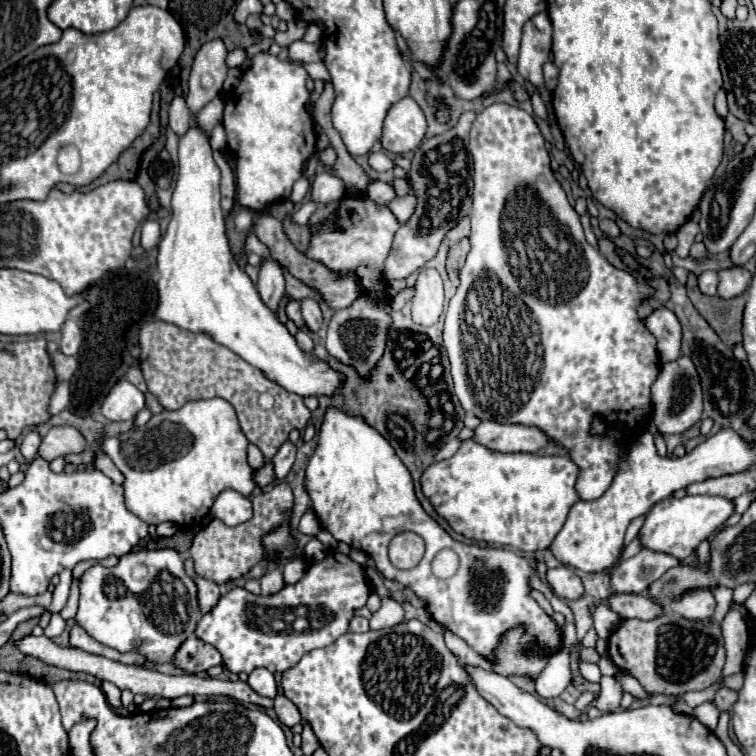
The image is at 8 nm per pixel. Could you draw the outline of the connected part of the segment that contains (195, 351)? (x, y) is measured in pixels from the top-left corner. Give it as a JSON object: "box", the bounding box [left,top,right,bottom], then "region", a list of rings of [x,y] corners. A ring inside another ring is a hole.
{"box":[139,324,311,487],"region":[[[145,324],[139,334],[139,346],[141,370],[147,380],[147,388],[151,394],[157,396],[161,406],[165,410],[179,410],[189,400],[203,400],[215,396],[225,398],[235,408],[245,438],[255,444],[265,456],[265,466],[253,472],[255,483],[260,487],[273,483],[275,476],[272,459],[275,452],[281,448],[283,442],[287,442],[291,430],[297,428],[299,432],[303,432],[307,420],[311,418],[311,412],[303,404],[301,396],[295,396],[293,392],[287,392],[283,386],[265,378],[259,368],[247,364],[243,358],[239,358],[227,346],[211,340],[207,334],[195,334],[175,324]],[[261,392],[271,392],[277,398],[273,410],[263,412],[259,408],[257,396]]]}

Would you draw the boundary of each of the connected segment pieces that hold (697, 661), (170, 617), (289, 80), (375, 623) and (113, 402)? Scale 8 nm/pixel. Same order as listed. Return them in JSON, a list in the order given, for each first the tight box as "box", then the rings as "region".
[{"box":[609,586,733,696],"region":[[[717,586],[713,591],[715,600],[717,600],[717,608],[713,614],[713,624],[701,624],[701,622],[691,622],[683,616],[675,616],[675,612],[663,612],[659,616],[655,616],[653,620],[621,620],[621,624],[615,628],[615,632],[609,636],[609,658],[613,660],[613,664],[621,670],[625,668],[627,674],[631,674],[633,678],[637,678],[641,682],[641,686],[647,692],[657,692],[657,694],[665,694],[665,696],[677,696],[677,694],[685,694],[691,690],[705,690],[711,684],[715,684],[721,678],[721,668],[725,662],[725,650],[723,650],[723,636],[721,636],[721,620],[727,614],[729,606],[732,603],[733,589]]]},{"box":[75,548,201,664],"region":[[[141,548],[139,552],[121,556],[119,564],[113,568],[95,564],[79,578],[79,590],[81,590],[81,598],[75,620],[87,630],[87,634],[97,642],[115,648],[119,652],[137,650],[153,664],[171,662],[181,642],[195,632],[195,626],[201,618],[195,582],[185,574],[183,558],[173,548],[163,548],[163,550]]]},{"box":[223,54,315,212],"region":[[[257,54],[233,90],[231,100],[225,104],[223,126],[227,142],[237,154],[237,202],[247,210],[259,212],[271,202],[285,200],[315,150],[313,118],[307,112],[309,90],[305,76],[307,72],[289,60]]]},{"box":[369,598,403,630],"region":[[[383,598],[381,600],[381,608],[373,614],[373,618],[369,620],[371,630],[381,630],[381,628],[391,628],[395,624],[403,622],[403,608],[399,602],[395,602],[393,598]]]},{"box":[101,376,145,422],"region":[[[123,376],[123,380],[117,380],[115,388],[111,388],[111,392],[105,396],[101,404],[101,414],[115,422],[133,420],[143,406],[145,406],[143,392]]]}]

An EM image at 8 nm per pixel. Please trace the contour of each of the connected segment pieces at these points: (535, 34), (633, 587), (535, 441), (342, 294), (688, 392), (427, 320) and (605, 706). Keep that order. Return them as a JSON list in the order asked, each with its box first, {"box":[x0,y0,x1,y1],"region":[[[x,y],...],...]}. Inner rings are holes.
[{"box":[517,12,551,102],"region":[[[539,12],[523,26],[523,40],[517,70],[541,90],[543,102],[549,102],[549,92],[543,88],[543,64],[551,56],[551,20],[547,12]]]},{"box":[609,550,679,594],"region":[[[641,550],[637,556],[621,562],[615,572],[609,578],[609,586],[613,592],[631,592],[631,594],[643,594],[643,590],[661,578],[671,566],[675,566],[679,560],[667,554]]]},{"box":[473,422,549,452],"region":[[[481,422],[473,430],[473,440],[495,452],[537,452],[549,438],[539,428],[527,428],[521,424]]]},{"box":[253,214,359,310],"region":[[[259,214],[257,220],[253,222],[253,232],[255,232],[255,236],[267,246],[269,256],[271,256],[277,264],[281,264],[291,276],[299,278],[305,286],[317,290],[317,292],[323,296],[325,304],[327,304],[331,310],[345,308],[345,306],[349,306],[349,304],[359,296],[359,286],[357,286],[355,278],[351,278],[351,276],[339,276],[339,274],[335,274],[335,272],[327,270],[321,262],[309,260],[309,258],[305,258],[303,252],[297,252],[295,246],[291,244],[291,240],[287,238],[287,234],[283,232],[281,220],[277,220],[277,218],[269,216],[269,214]]]},{"box":[651,356,703,434],"region":[[[681,356],[671,364],[663,364],[655,384],[651,386],[651,392],[653,392],[653,422],[661,434],[681,434],[699,420],[703,410],[703,394],[697,370],[687,356]]]},{"box":[413,268,443,326],"region":[[[423,268],[415,280],[413,320],[421,326],[433,326],[443,312],[443,282],[435,268]]]},{"box":[595,676,623,712],"region":[[[603,676],[601,678],[601,692],[595,700],[595,706],[601,712],[615,712],[619,710],[619,702],[623,696],[623,686],[617,676]]]}]

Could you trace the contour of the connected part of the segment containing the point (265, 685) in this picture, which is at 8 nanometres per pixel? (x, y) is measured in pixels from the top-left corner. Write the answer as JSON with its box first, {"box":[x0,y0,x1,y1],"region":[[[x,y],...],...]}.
{"box":[247,668,277,698],"region":[[[255,668],[251,674],[249,674],[249,680],[247,684],[261,696],[269,696],[273,698],[277,694],[277,684],[275,684],[275,678],[269,670],[265,668]]]}

